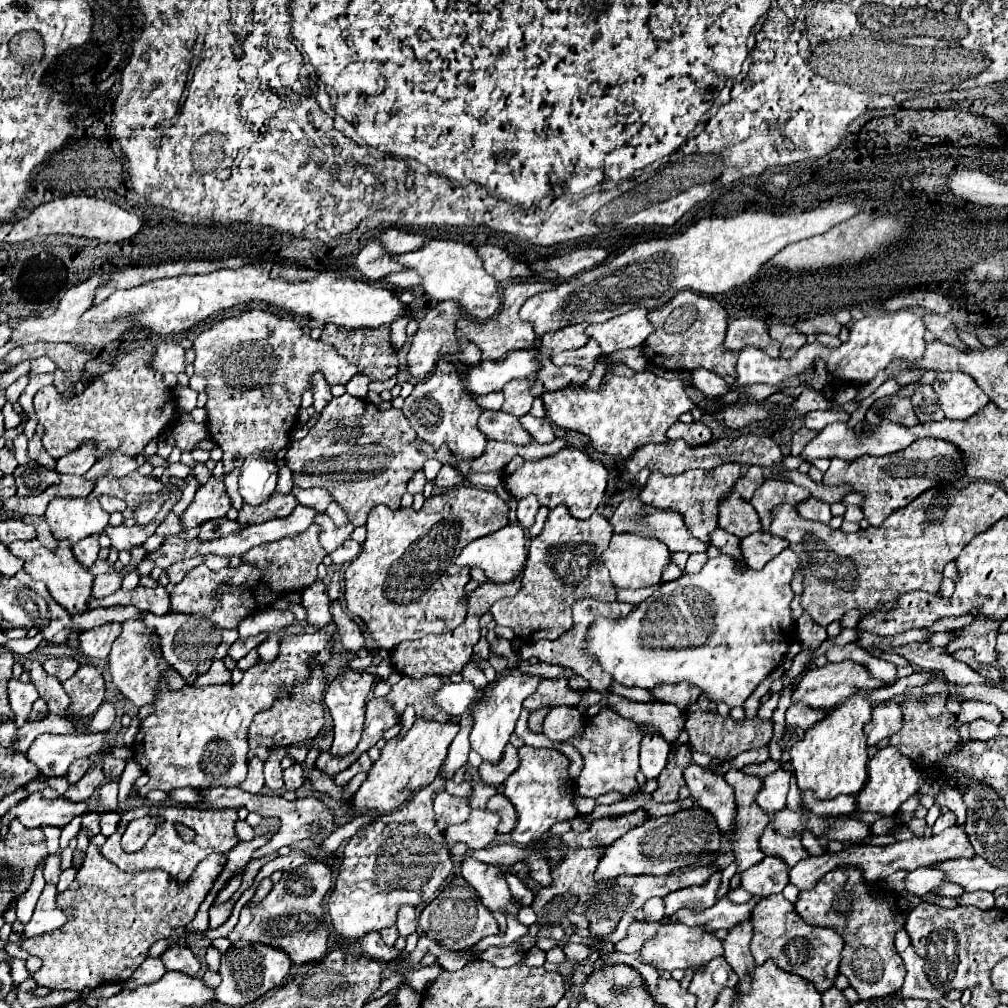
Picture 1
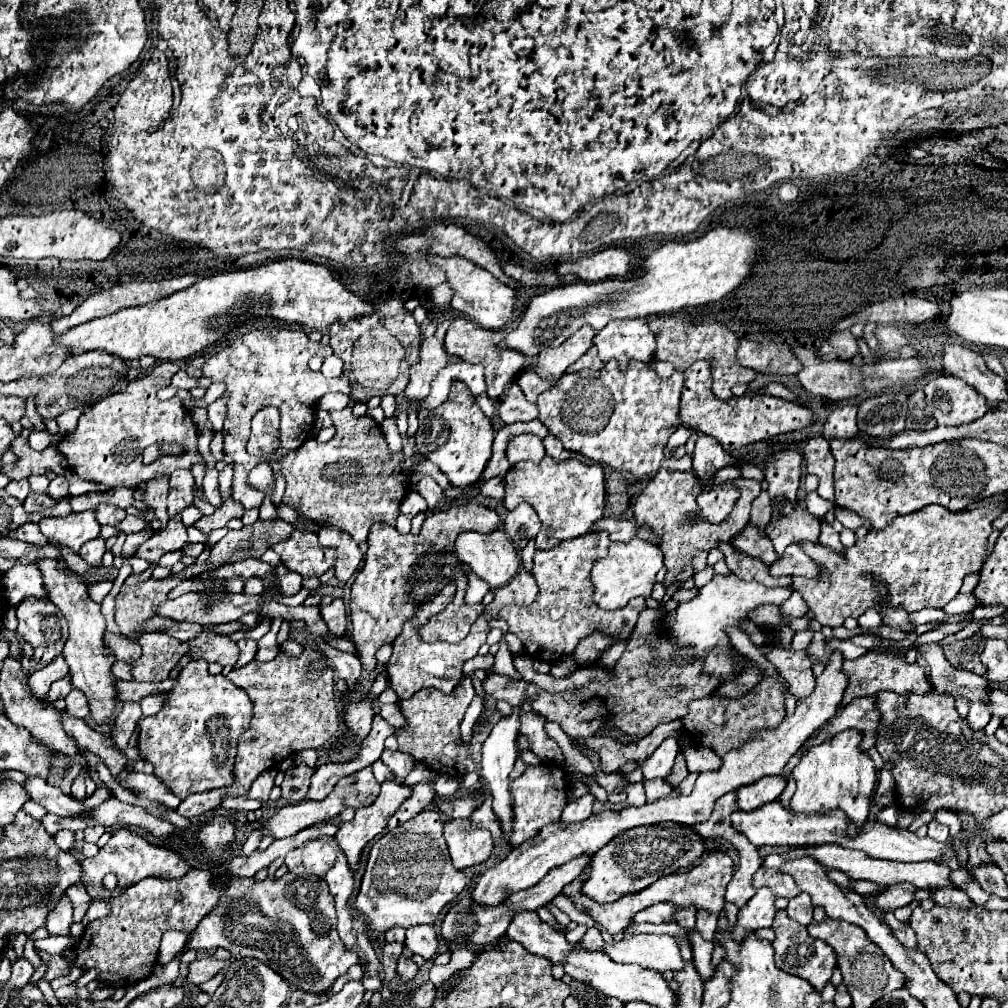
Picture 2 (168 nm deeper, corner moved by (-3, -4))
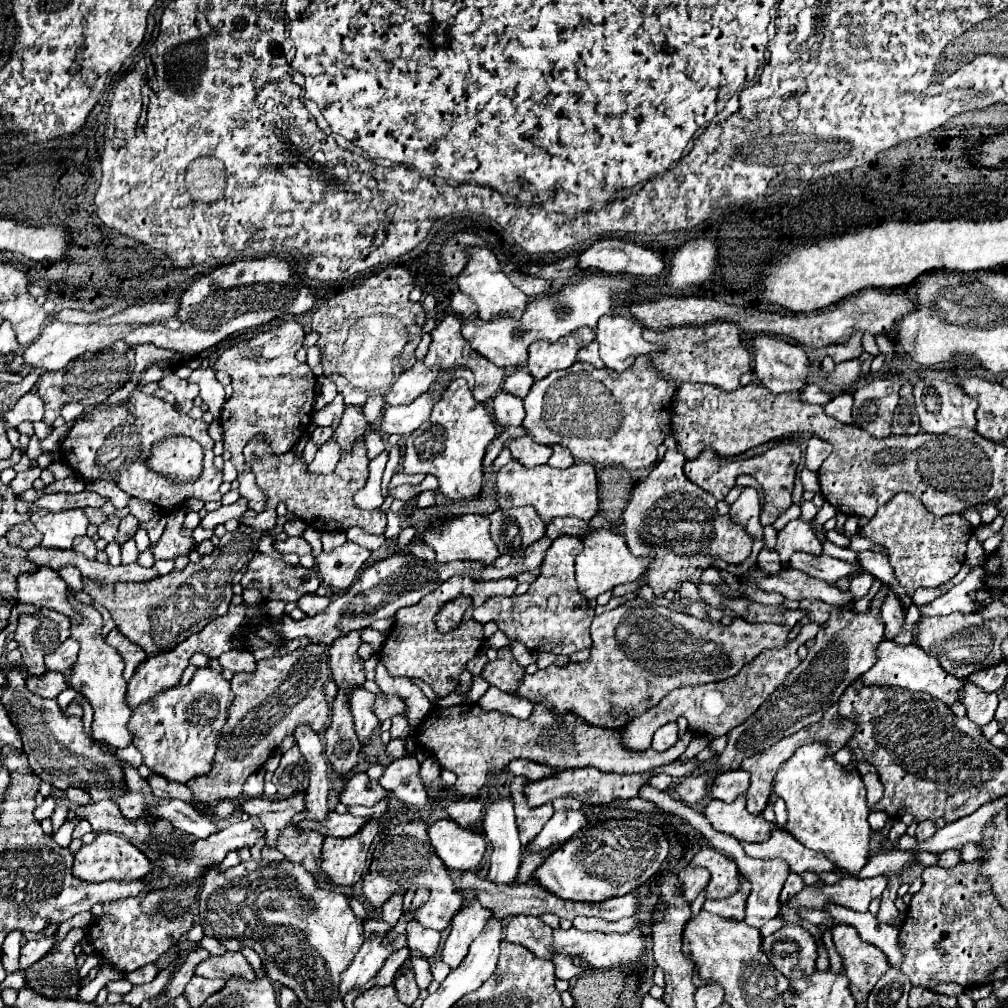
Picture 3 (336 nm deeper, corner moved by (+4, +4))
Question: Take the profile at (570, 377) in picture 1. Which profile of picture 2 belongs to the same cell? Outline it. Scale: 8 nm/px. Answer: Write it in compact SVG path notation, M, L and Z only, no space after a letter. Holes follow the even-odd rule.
M525 370L525 372L517 378L517 384L521 386L521 390L523 390L523 394L527 396L529 402L535 402L541 392L545 392L545 390L551 388L551 382L541 380L541 378L537 376L537 372L533 372L533 370Z

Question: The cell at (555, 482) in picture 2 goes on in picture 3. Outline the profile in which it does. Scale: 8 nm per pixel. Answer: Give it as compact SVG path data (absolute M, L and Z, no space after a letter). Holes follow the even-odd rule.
M518 460L506 464L496 478L498 488L498 504L500 508L514 508L514 506L534 506L544 524L550 524L554 518L560 516L574 516L582 520L592 520L598 512L598 482L592 464L572 464L566 470L552 468L548 464L526 468Z

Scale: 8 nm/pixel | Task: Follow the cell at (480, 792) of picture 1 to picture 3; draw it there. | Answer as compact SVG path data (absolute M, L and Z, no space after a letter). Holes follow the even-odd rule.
M402 758L394 760L384 776L378 780L386 790L392 790L396 798L400 798L406 806L422 808L428 804L428 790L426 786L420 786L418 780L418 760L416 758Z

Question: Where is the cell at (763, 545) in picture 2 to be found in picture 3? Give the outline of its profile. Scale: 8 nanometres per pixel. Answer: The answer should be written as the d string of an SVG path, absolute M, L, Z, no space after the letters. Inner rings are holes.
M762 548L760 550L760 554L758 554L758 566L764 572L768 572L768 574L774 574L774 572L778 572L782 568L780 558L776 556L776 552L774 550L768 550L768 548Z

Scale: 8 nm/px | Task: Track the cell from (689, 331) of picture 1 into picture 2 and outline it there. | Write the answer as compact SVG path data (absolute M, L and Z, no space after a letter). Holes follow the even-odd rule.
M655 316L649 320L649 330L655 334L657 340L657 352L655 360L665 360L675 366L675 370L683 370L691 366L695 360L713 360L713 394L721 400L729 400L733 396L731 388L739 382L753 382L757 372L751 368L743 368L735 356L739 338L735 332L731 332L725 324L719 324L715 320L705 320L701 324L687 324L681 316Z

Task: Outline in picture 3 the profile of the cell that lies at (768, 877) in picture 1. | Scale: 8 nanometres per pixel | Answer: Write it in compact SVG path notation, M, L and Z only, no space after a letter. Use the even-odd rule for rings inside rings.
M790 872L788 874L788 878L786 878L786 884L784 884L784 888L782 888L782 892L780 892L780 902L784 904L784 902L788 902L790 898L794 898L802 888L804 888L806 884L804 884L804 880L802 880L802 876L800 874L794 874L794 872Z

